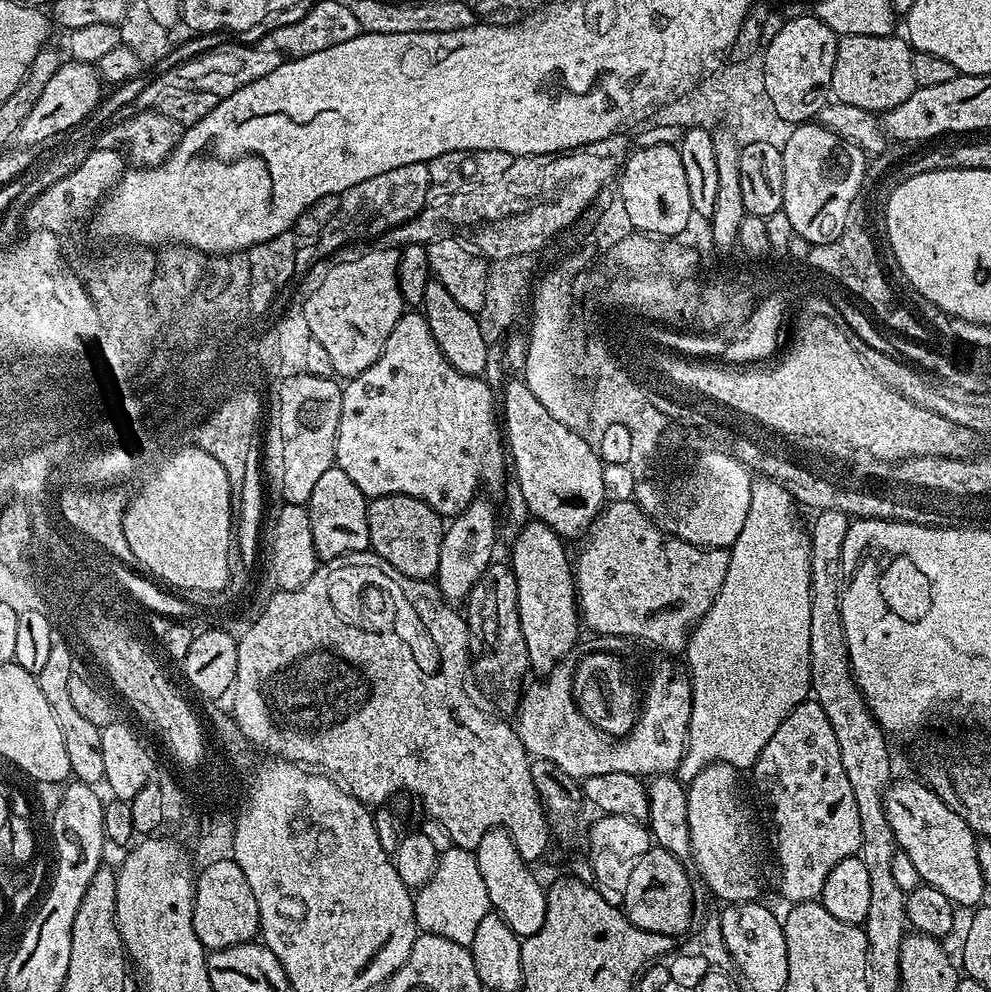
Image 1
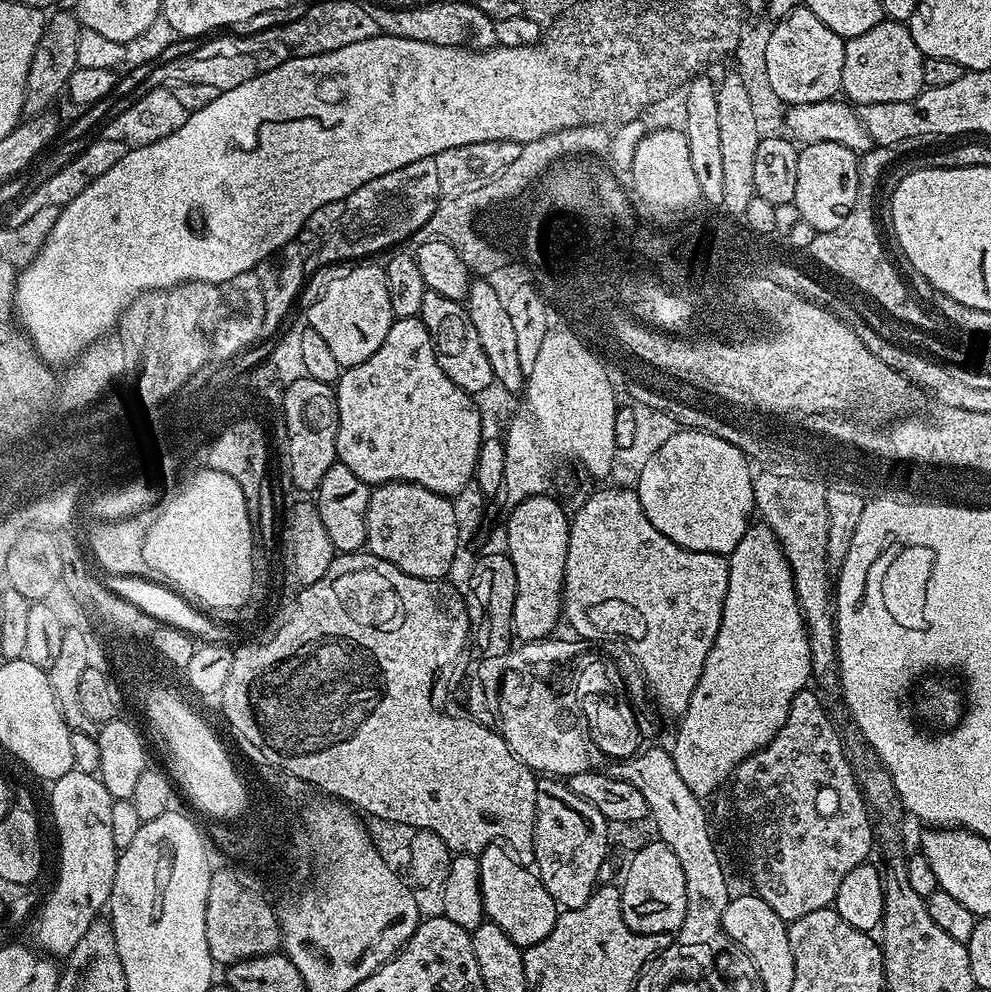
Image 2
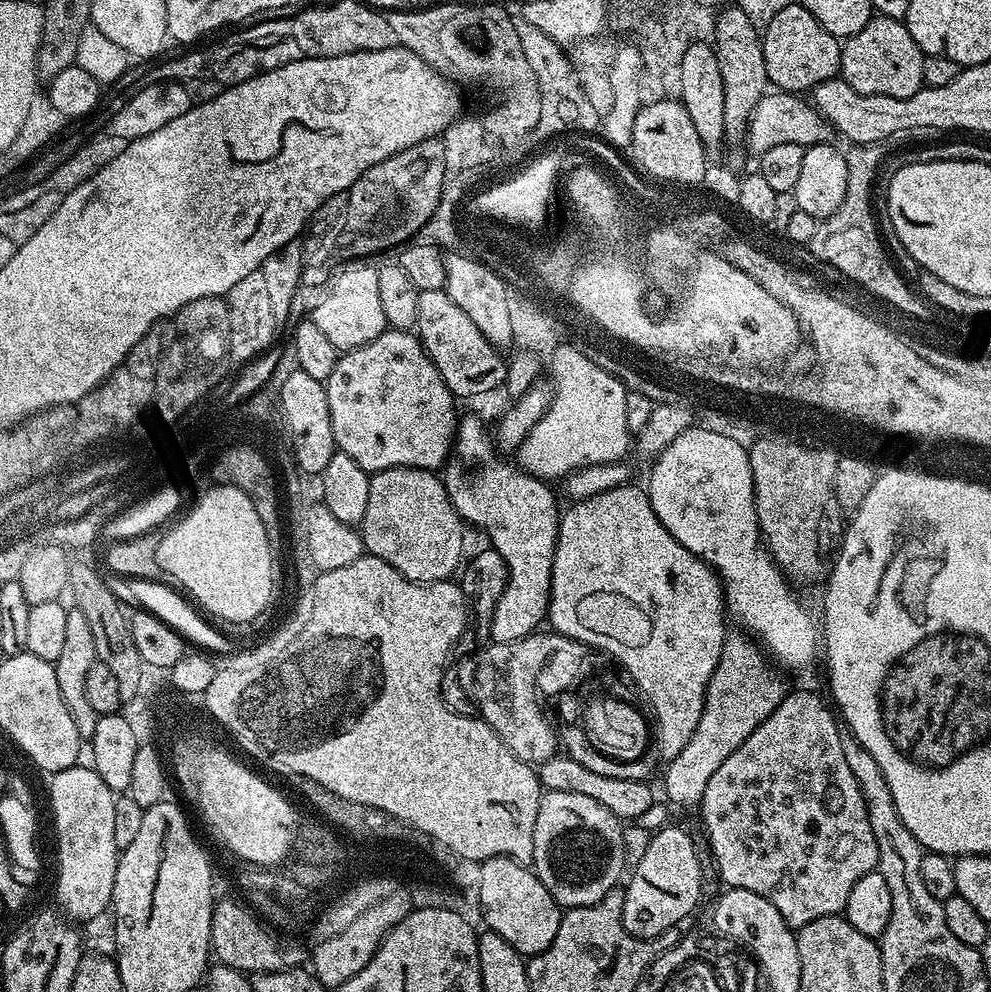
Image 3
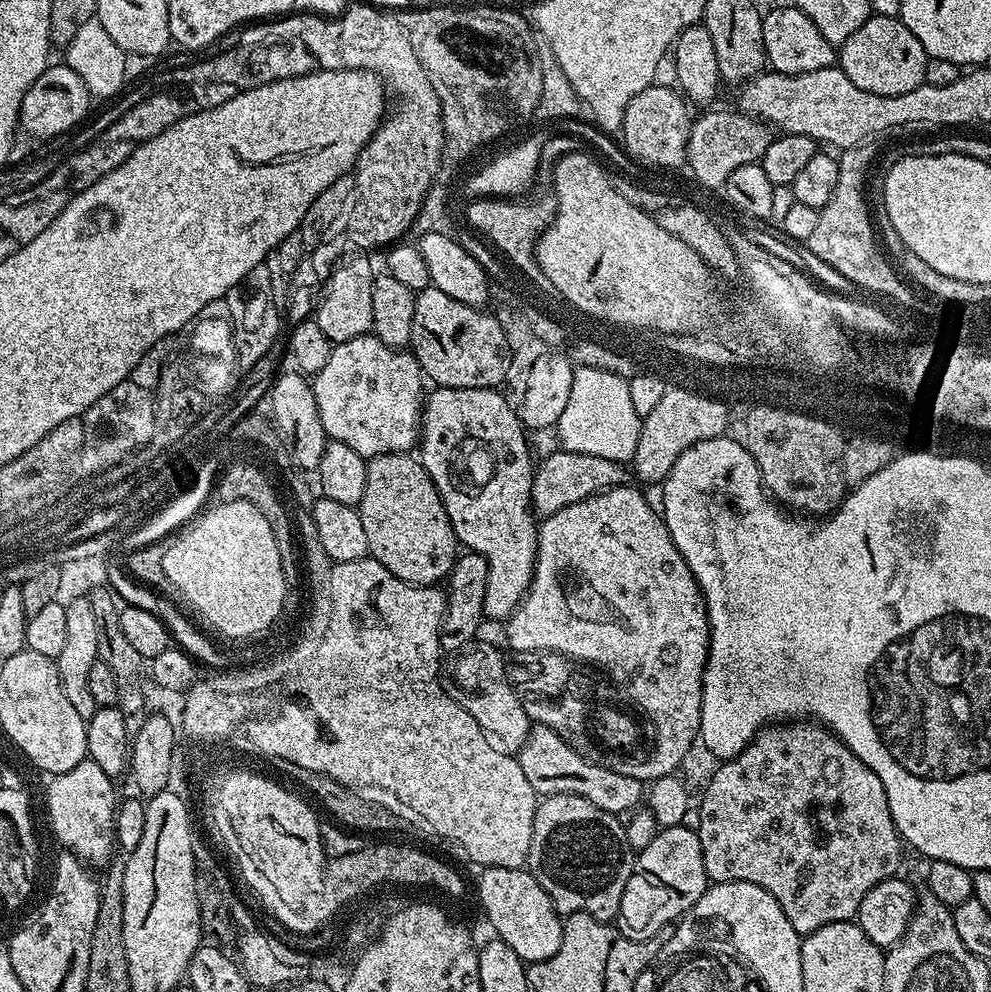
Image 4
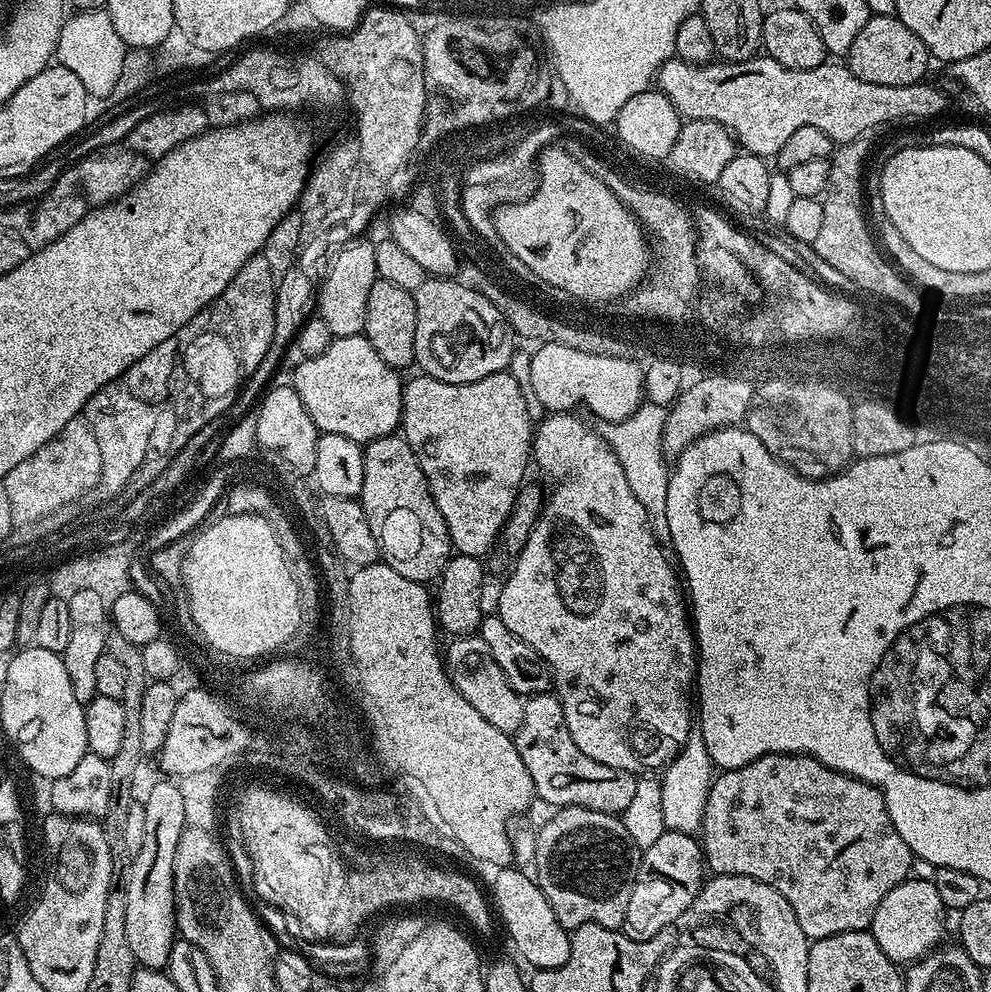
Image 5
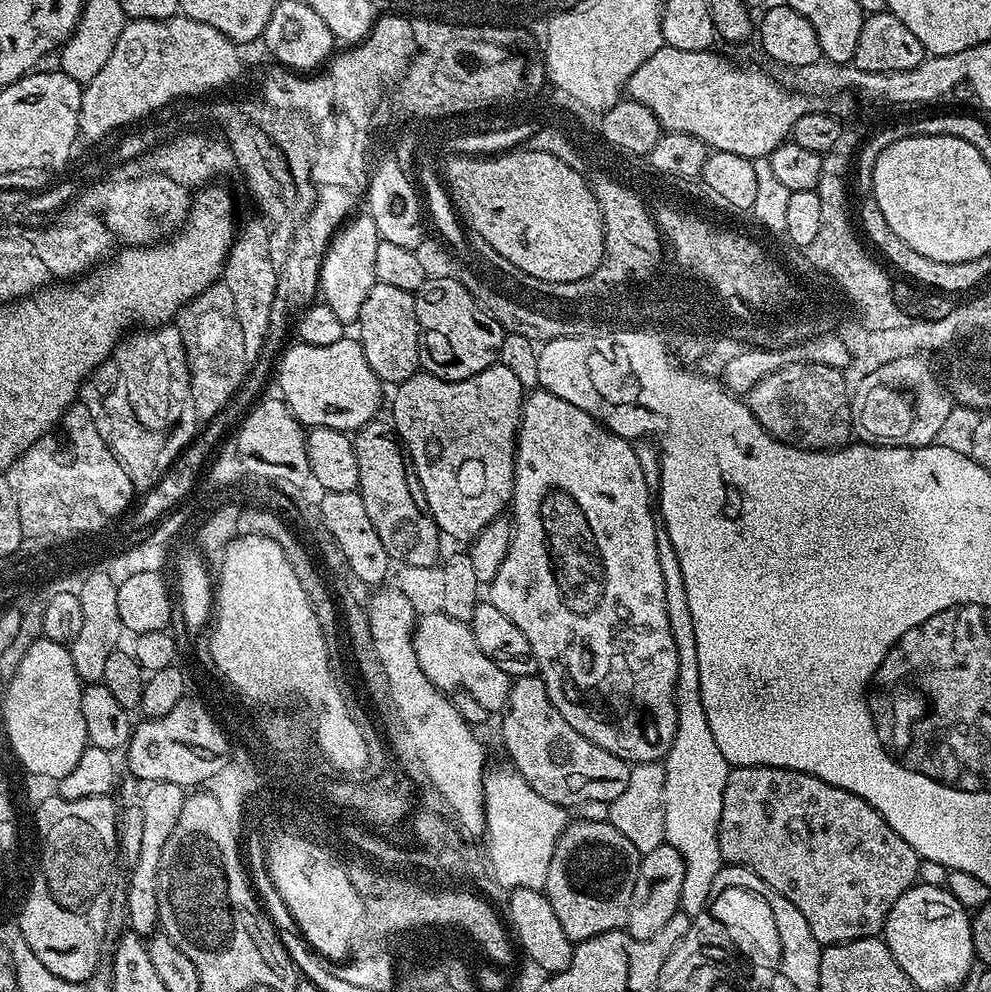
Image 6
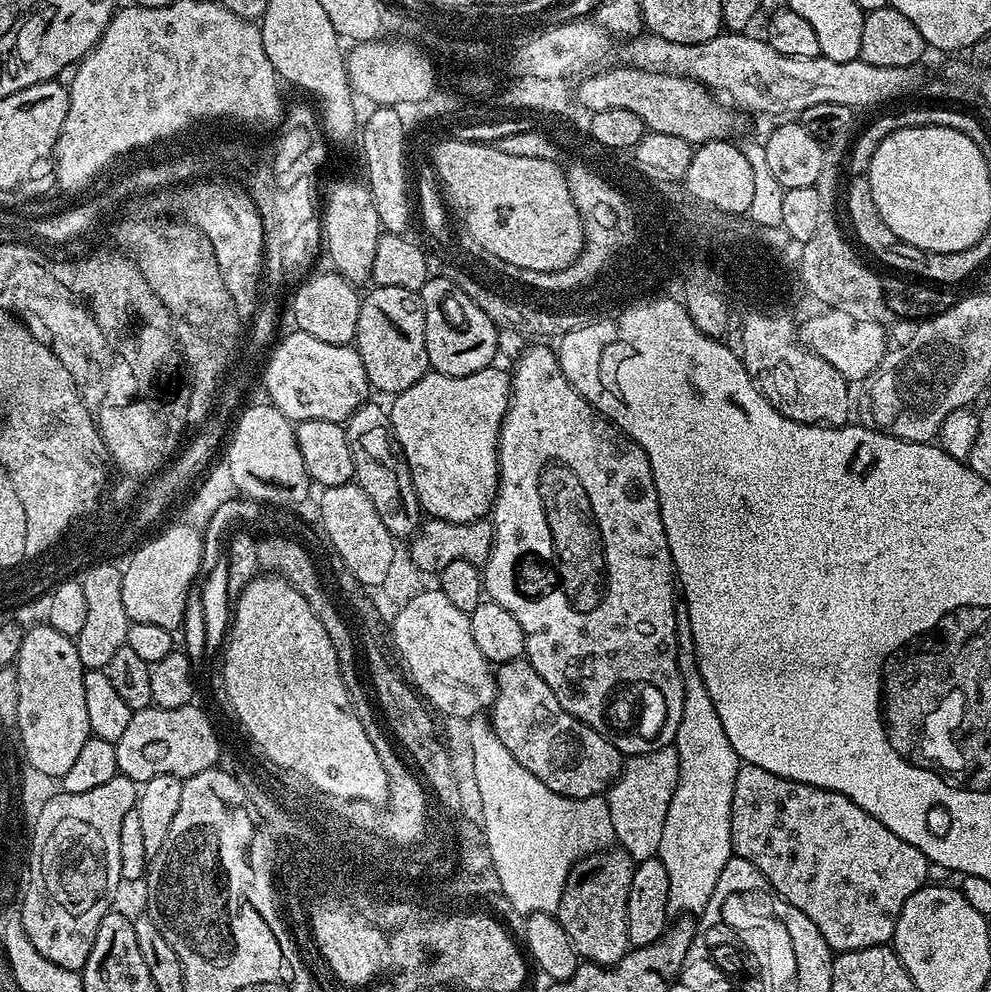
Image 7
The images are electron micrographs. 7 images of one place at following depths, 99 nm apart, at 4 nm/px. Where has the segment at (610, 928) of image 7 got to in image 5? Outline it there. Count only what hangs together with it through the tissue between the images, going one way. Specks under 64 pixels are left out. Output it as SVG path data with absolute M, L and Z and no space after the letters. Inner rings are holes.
M557 807L553 812L556 813L541 826L540 832L535 833L534 879L546 894L558 922L566 930L574 930L583 924L623 929L626 906L630 906L630 894L634 890L634 882L640 869L641 848L630 838L619 815L589 808Z

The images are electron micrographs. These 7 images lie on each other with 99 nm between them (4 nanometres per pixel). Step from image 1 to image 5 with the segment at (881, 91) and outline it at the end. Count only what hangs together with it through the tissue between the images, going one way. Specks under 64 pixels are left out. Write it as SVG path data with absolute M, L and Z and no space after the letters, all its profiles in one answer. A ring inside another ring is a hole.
M869 15L866 26L858 30L854 46L850 46L846 66L862 82L874 82L874 86L910 86L921 83L928 72L930 57L922 38L900 21L899 16Z

